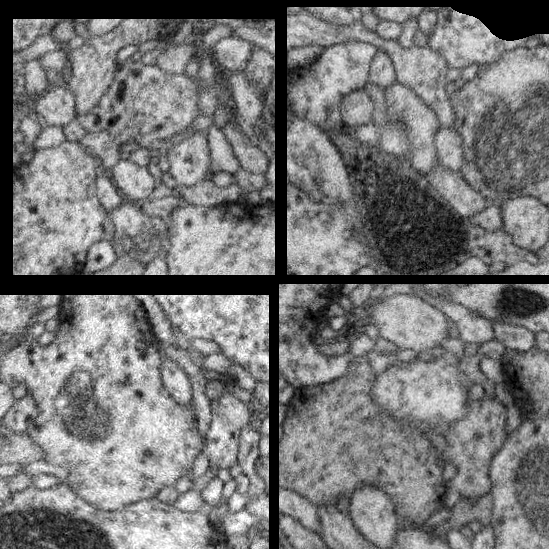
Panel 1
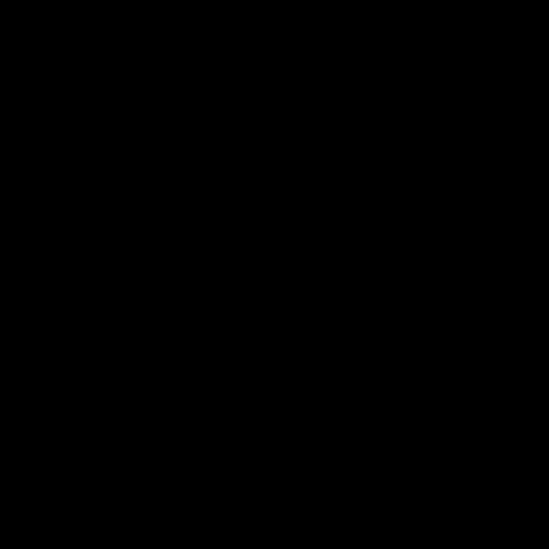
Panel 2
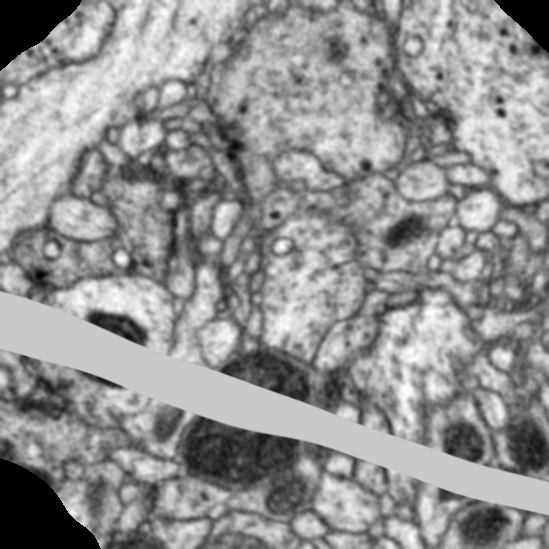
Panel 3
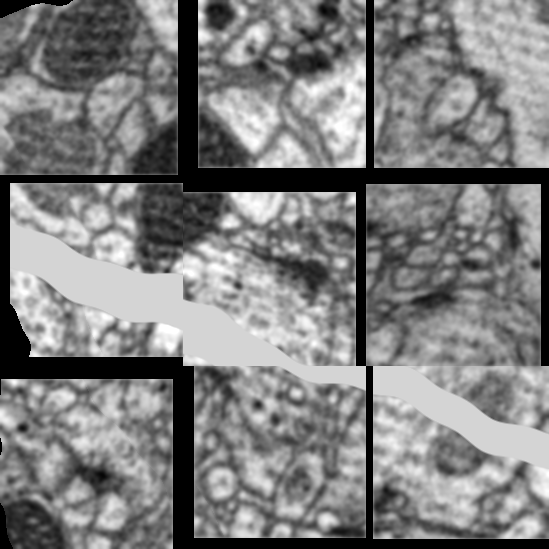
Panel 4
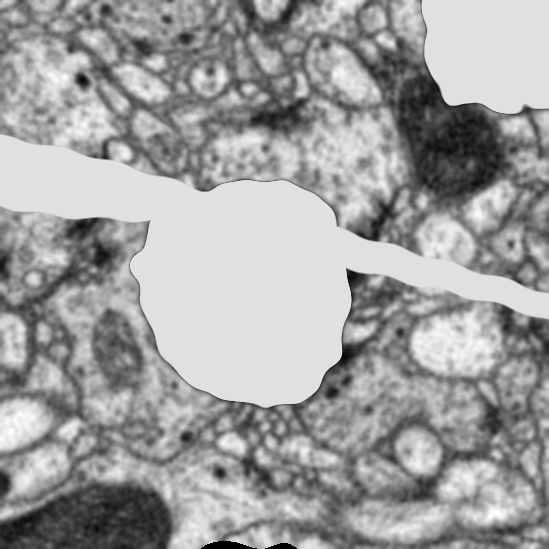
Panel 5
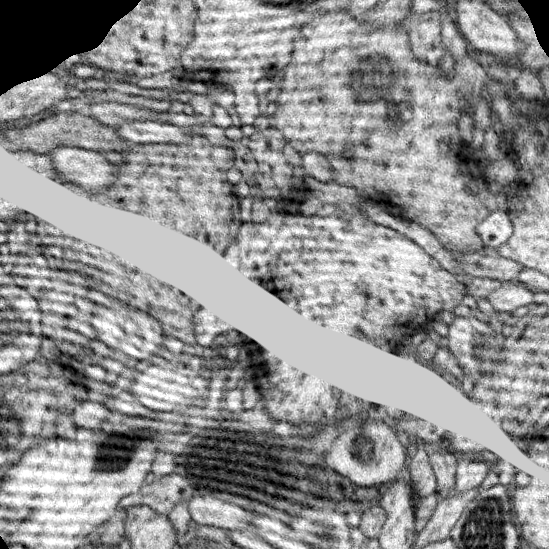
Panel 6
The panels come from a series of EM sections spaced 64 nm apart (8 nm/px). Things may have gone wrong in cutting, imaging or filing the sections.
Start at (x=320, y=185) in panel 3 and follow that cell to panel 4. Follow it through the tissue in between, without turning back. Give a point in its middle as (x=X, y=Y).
(x=376, y=348)

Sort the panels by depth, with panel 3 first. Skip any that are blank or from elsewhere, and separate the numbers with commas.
3, 4, 5, 1, 6

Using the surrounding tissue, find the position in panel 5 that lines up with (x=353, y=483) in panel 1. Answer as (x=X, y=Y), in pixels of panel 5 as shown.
(x=399, y=433)

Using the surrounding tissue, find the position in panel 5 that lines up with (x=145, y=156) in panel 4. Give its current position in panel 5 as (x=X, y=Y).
(x=488, y=134)

